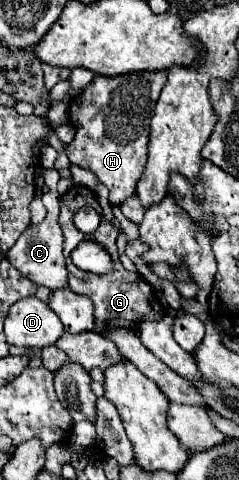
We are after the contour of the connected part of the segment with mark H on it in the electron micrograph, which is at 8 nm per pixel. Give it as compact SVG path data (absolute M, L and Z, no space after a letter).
M167 70L129 72L119 76L95 76L69 104L69 120L75 126L75 140L67 146L71 164L91 170L107 188L109 202L121 204L135 194L137 180L147 160L147 136L151 110L165 84Z

